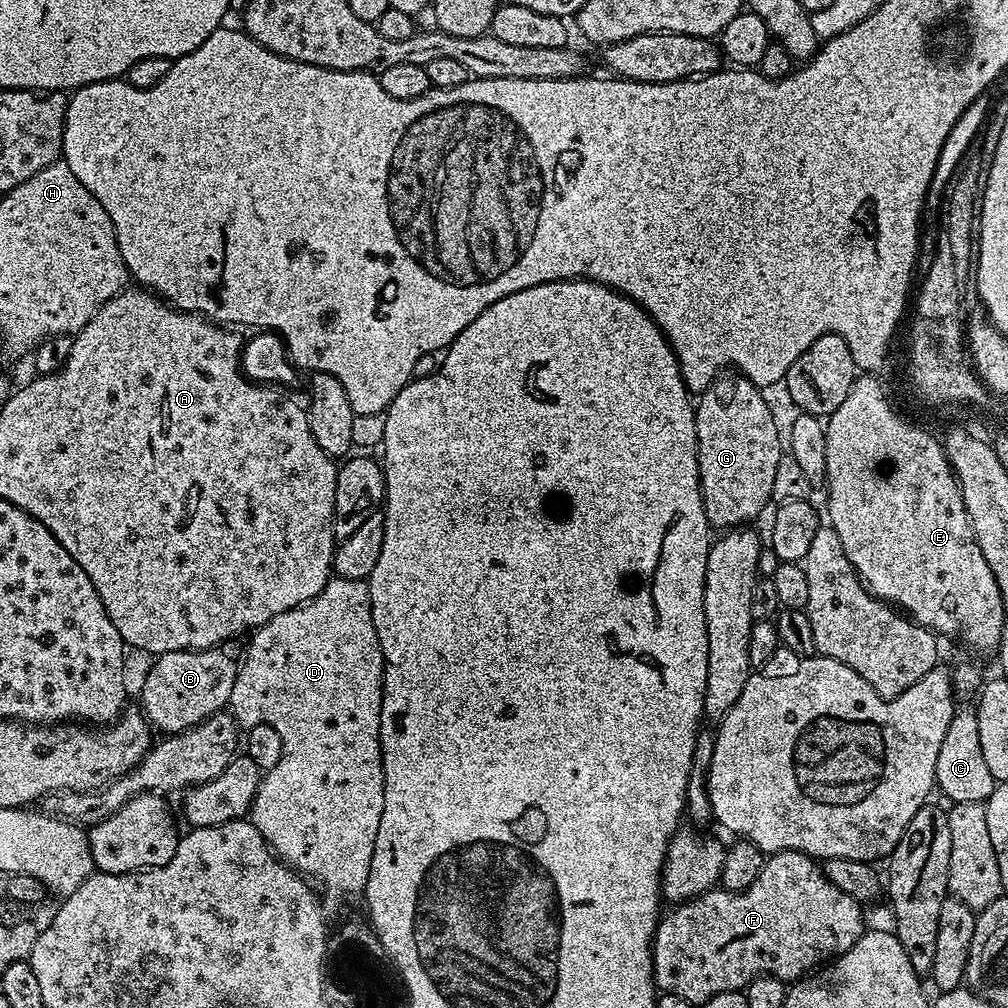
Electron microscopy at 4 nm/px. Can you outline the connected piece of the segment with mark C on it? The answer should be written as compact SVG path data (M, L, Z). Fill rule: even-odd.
M957 707L950 718L950 726L946 726L946 738L942 738L942 750L938 750L935 787L952 804L979 804L987 801L997 783L986 767L986 758L982 754L975 707Z

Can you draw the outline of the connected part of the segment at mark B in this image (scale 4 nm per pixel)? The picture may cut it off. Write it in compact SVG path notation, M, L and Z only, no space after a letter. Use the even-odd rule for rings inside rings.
M220 646L202 650L174 650L155 657L151 661L152 669L144 676L140 698L144 702L142 711L153 729L160 731L161 728L161 733L164 734L184 732L188 728L193 728L195 724L202 723L206 718L210 718L215 712L229 707L228 699L234 690L238 664L235 659L232 661L224 651L225 649Z

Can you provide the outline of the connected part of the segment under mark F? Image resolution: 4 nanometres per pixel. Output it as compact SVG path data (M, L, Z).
M798 850L771 853L765 859L762 870L754 878L754 882L750 882L750 886L744 892L727 892L725 888L717 886L708 889L701 896L693 896L690 900L677 903L673 908L676 909L669 916L664 914L659 917L656 935L652 938L652 978L661 993L686 998L686 1002L690 1006L703 1006L707 1000L723 992L741 991L747 988L754 978L759 976L773 976L785 982L795 982L805 974L811 973L817 966L823 965L825 962L831 962L837 956L846 954L846 950L850 950L850 946L854 946L854 942L858 942L860 935L866 931L864 912L860 909L863 908L861 901L850 898L850 894L838 890L838 886L834 886L834 882L825 878L823 867L813 857Z

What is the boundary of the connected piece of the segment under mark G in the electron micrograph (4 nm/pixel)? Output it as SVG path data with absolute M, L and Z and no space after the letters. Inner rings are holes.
M717 375L711 386L699 393L694 408L700 493L709 525L717 524L720 530L751 525L764 507L773 503L774 476L782 455L782 428L776 425L767 395L744 376L731 375Z

